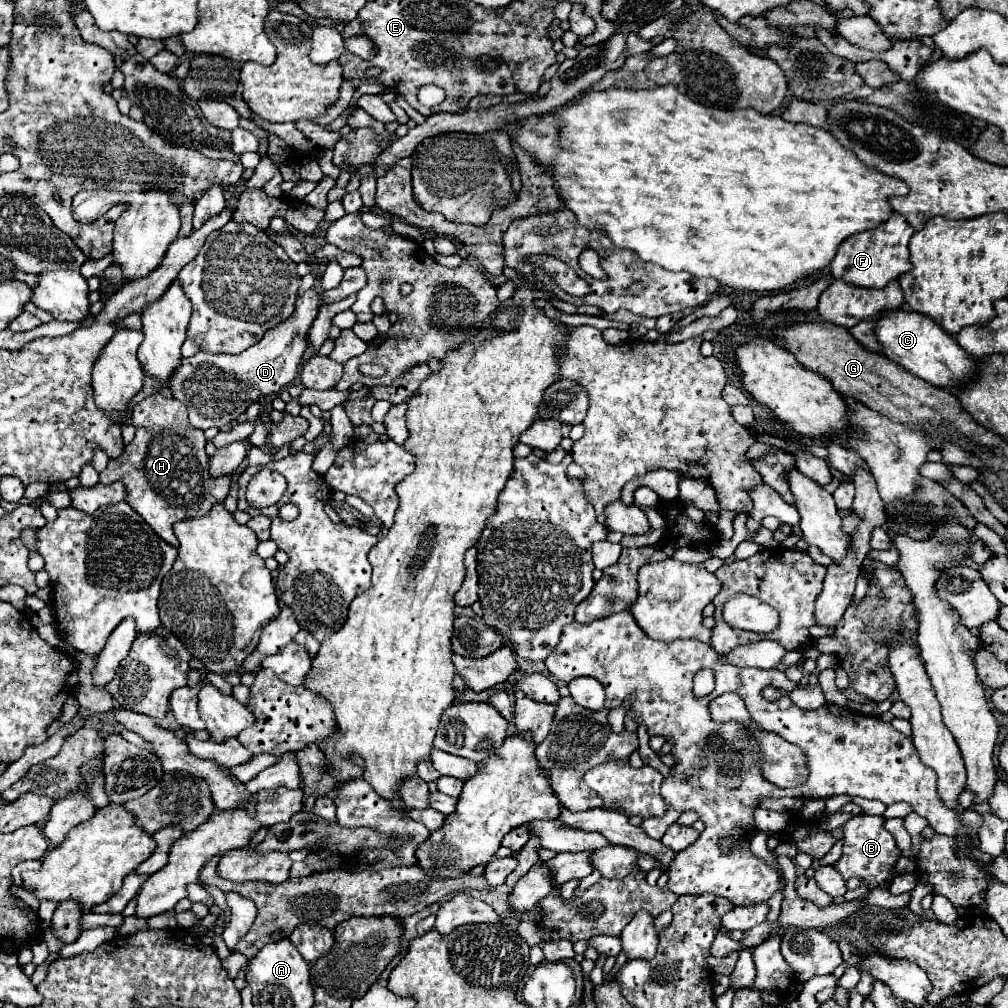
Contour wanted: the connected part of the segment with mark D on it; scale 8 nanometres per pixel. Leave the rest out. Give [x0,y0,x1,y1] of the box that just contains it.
[169,288,319,430]

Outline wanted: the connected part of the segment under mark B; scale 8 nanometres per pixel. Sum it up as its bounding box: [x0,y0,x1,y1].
[833,814,899,888]

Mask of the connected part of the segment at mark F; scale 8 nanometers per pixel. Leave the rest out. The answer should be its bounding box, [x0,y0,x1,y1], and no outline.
[831,212,915,288]

